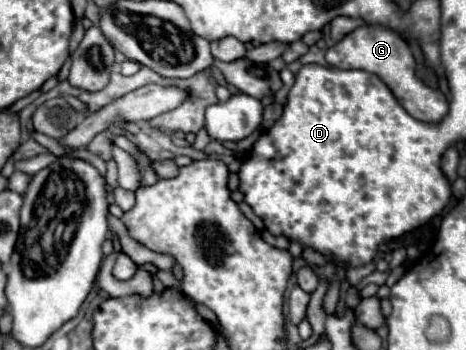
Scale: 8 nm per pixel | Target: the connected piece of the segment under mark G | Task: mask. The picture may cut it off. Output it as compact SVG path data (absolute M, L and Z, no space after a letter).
M359 26L351 34L347 34L341 42L331 46L325 54L325 60L333 68L341 70L365 70L375 76L379 76L387 88L393 92L393 96L399 100L399 104L417 120L421 122L439 122L447 110L449 104L441 90L433 90L425 86L417 74L415 74L415 58L407 46L405 40L401 40L393 30L383 26Z

